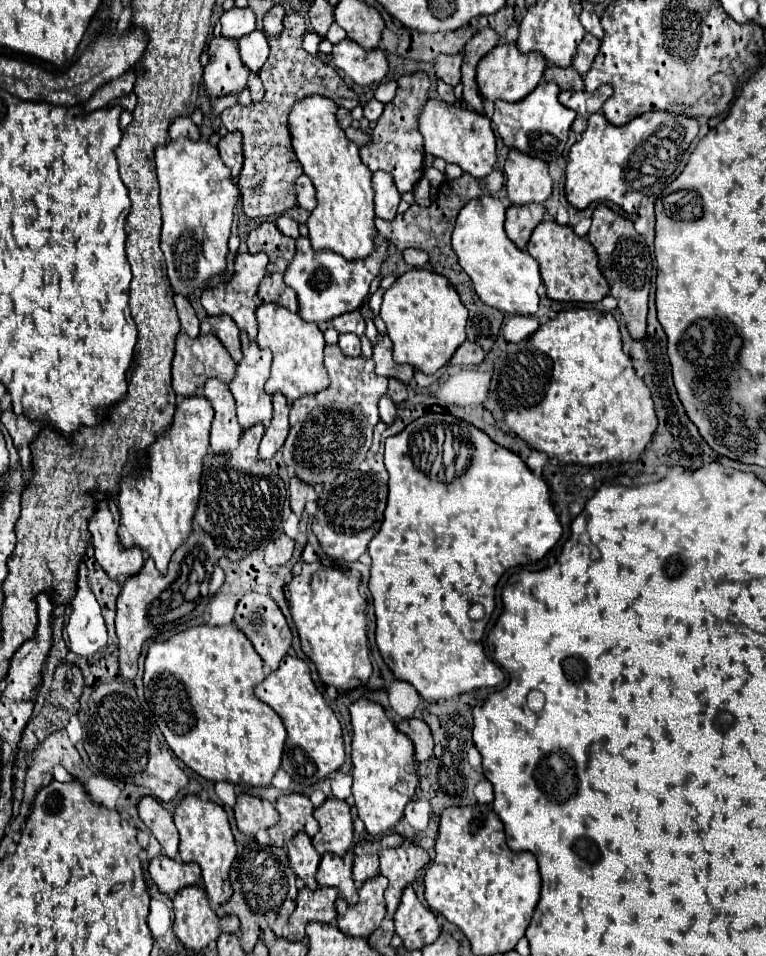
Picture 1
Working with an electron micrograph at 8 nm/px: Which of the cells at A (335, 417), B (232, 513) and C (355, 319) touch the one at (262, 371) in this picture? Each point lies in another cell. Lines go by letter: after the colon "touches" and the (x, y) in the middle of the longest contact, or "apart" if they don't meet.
A: apart
B: touches (255, 424)
C: apart

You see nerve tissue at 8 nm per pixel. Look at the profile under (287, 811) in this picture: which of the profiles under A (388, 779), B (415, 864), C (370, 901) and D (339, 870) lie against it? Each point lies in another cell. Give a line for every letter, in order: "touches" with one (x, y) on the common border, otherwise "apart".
A: apart
B: apart
C: apart
D: apart

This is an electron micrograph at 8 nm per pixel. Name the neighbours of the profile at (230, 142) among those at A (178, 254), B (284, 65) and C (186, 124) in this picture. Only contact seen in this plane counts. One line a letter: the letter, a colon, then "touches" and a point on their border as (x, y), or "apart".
A: touches (224, 162)
B: touches (242, 149)
C: apart

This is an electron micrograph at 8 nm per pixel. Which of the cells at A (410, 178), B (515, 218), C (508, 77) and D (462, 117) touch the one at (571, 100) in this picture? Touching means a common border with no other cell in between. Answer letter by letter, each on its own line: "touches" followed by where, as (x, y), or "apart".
A: apart
B: apart
C: apart
D: apart

